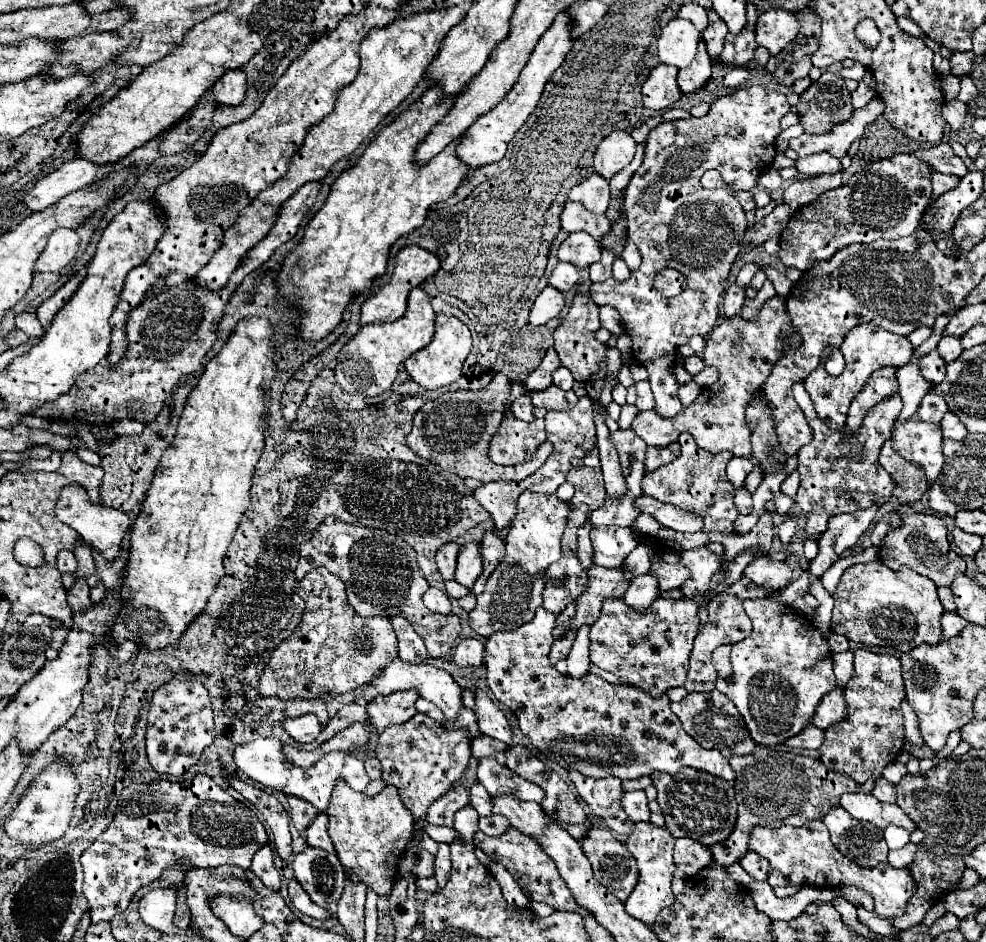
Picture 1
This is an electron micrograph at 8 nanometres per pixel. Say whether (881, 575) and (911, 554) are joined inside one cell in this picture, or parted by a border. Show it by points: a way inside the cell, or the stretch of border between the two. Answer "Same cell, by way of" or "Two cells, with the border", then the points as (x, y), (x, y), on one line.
Two cells, with the border (878, 559), (885, 566), (896, 571), (902, 567), (909, 567), (913, 572), (925, 576), (925, 578), (934, 582), (938, 587)

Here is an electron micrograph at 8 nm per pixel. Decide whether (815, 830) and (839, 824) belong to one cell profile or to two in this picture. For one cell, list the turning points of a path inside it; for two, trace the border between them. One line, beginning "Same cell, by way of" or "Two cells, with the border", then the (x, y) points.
Two cells, with the border (822, 819), (830, 832), (831, 842), (849, 860), (856, 862), (859, 866), (870, 868), (882, 863), (888, 863)

